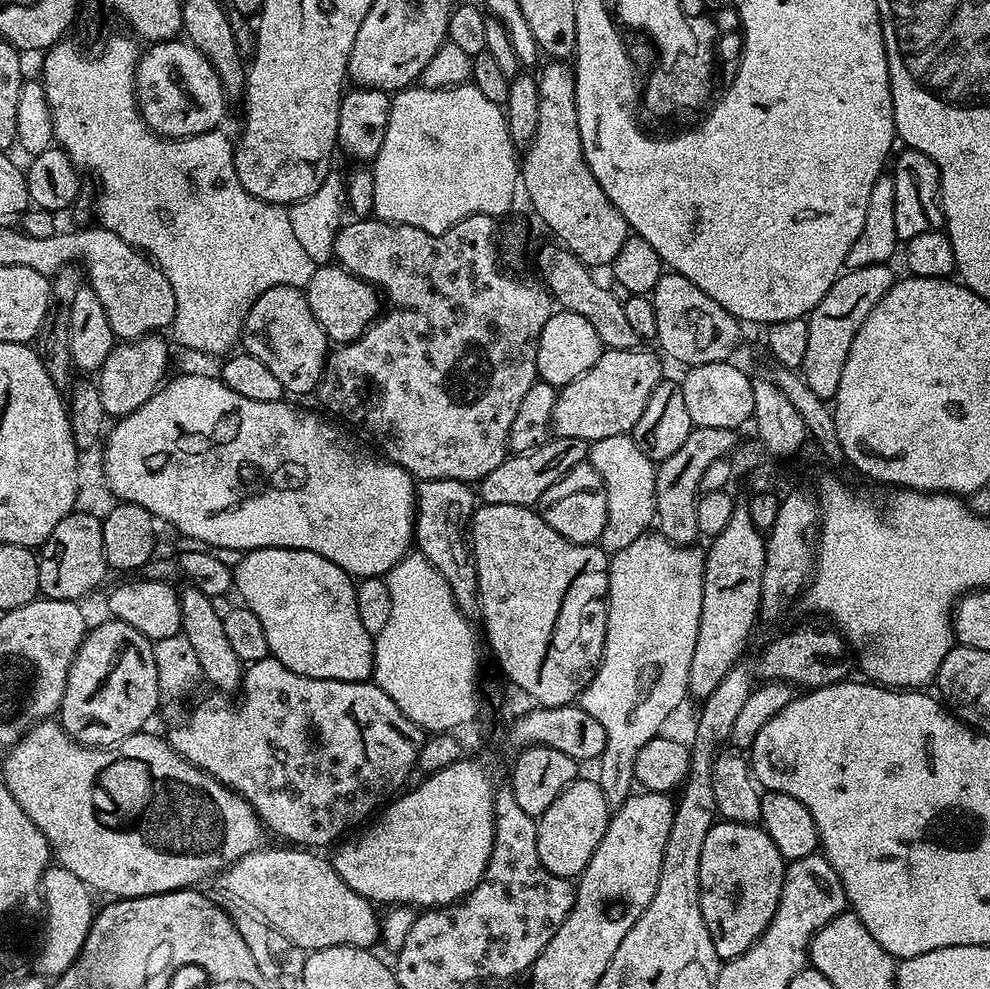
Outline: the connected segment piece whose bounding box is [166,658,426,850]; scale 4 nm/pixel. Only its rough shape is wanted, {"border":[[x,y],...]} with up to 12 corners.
{"border":[[245,667],[166,732],[271,835],[367,821],[426,739],[374,682]]}

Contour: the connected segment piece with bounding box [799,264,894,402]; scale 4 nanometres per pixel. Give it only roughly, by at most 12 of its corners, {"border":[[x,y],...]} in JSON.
{"border":[[888,264],[848,268],[808,313],[802,373],[835,397],[854,334],[892,289]]}

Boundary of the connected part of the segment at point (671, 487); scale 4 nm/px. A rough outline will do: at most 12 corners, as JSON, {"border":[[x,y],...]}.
{"border":[[693,427],[656,464],[660,535],[692,546],[696,502],[711,463],[733,455],[730,428]]}

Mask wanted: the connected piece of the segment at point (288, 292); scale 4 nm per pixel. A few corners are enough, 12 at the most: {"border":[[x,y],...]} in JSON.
{"border":[[305,289],[250,306],[242,348],[285,393],[319,389],[328,335]]}

